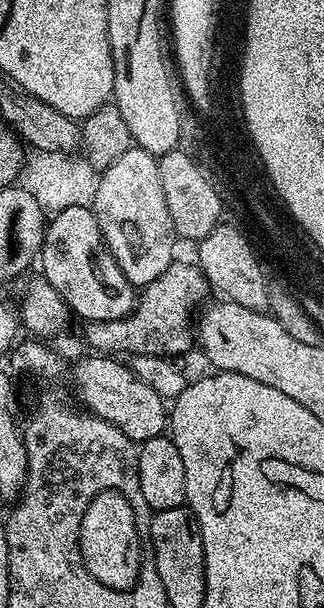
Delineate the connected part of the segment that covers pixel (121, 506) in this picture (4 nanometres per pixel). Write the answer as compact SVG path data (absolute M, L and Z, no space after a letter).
M113 489L100 492L80 521L80 555L93 578L113 590L127 590L137 584L141 572L141 542L137 518L130 501Z

